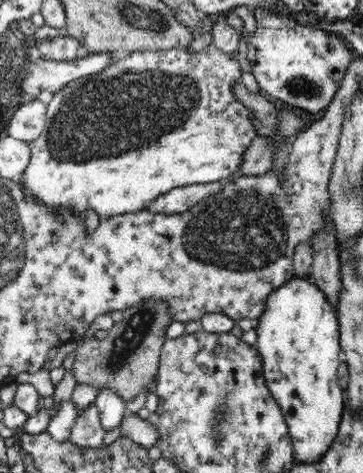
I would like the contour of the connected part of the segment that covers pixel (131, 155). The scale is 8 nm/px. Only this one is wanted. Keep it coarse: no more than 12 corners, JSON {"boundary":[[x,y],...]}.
{"boundary":[[134,51],[47,105],[20,178],[100,220],[228,181],[240,65]]}

